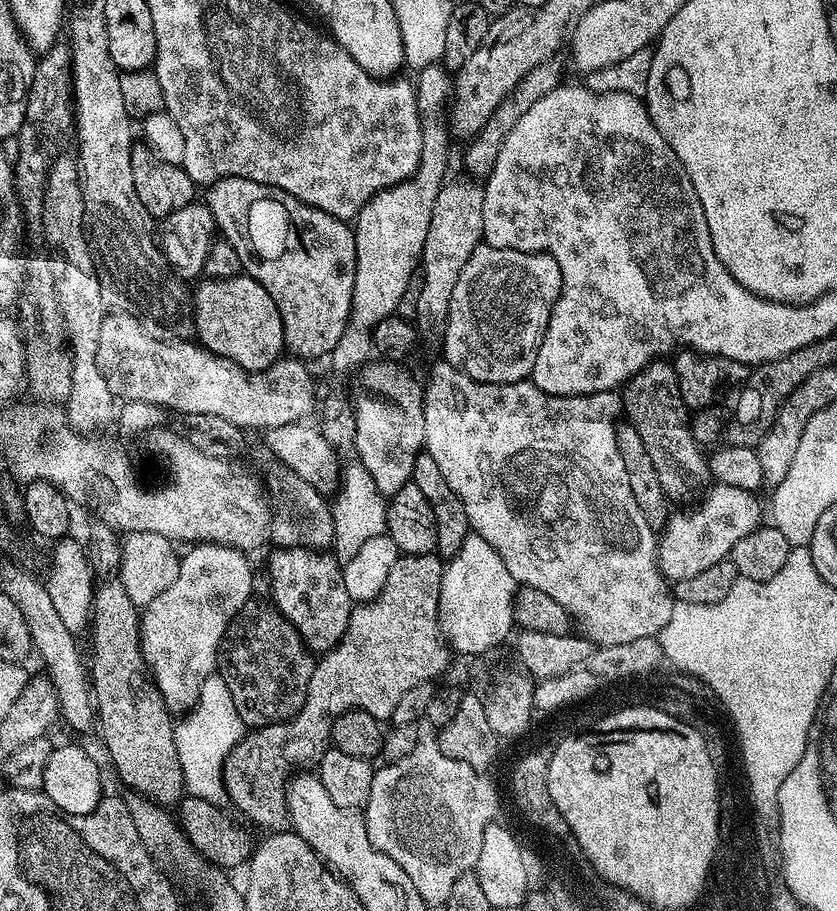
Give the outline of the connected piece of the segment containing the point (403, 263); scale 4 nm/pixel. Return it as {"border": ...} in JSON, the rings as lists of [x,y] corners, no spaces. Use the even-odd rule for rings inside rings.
{"border":[[[440,64],[422,68],[417,76],[415,90],[422,126],[422,158],[419,159],[415,174],[376,194],[353,223],[355,280],[350,318],[337,346],[330,353],[332,368],[338,374],[351,375],[373,357],[374,326],[399,311],[401,298],[409,293],[412,276],[414,280],[419,269],[422,247],[426,244],[427,231],[430,230],[434,201],[448,176],[446,172],[450,162],[452,135],[446,107],[454,82],[449,71]]]}

